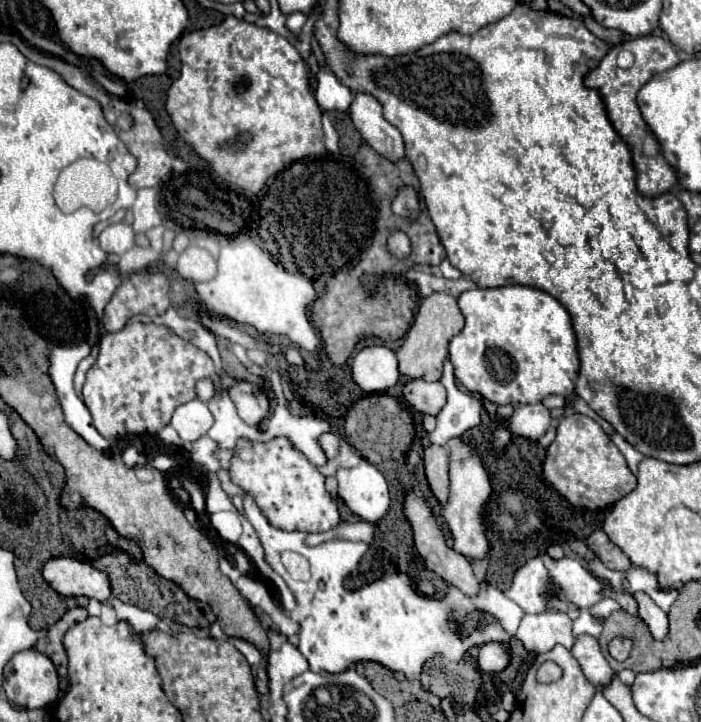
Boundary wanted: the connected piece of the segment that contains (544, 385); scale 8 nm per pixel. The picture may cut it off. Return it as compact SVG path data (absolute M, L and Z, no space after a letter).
M531 286L475 288L459 296L459 310L465 318L465 326L451 338L449 358L455 366L455 378L469 392L477 392L493 404L535 404L549 394L573 394L579 374L577 338L569 312L551 294Z

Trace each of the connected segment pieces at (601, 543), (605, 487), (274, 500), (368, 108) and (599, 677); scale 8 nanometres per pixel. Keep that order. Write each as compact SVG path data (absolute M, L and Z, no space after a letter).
M595 530L587 538L587 546L609 570L629 570L631 568L629 558L623 554L623 550L619 546L615 546L609 540L609 536L603 530Z
M577 412L561 418L557 426L557 438L547 450L541 478L553 484L555 490L571 504L591 510L613 504L637 486L637 480L629 470L625 458L611 442L611 438L603 432L603 428L589 416Z
M277 436L269 442L251 442L241 438L235 456L229 462L233 484L253 496L259 510L271 526L287 532L327 532L339 526L339 508L325 490L325 476L307 460L303 452L293 448L291 440Z
M357 92L349 106L349 116L363 140L375 152L389 160L401 160L405 156L403 138L399 130L383 118L383 106L375 96Z
M579 636L575 646L573 646L573 656L579 662L583 674L587 676L587 680L597 688L603 690L605 686L609 686L609 682L615 676L615 670L607 664L605 656L601 654L599 642L593 636Z

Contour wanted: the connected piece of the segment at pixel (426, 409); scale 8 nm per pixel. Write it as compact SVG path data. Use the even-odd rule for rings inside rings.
M421 378L405 384L405 400L419 412L437 416L445 406L445 388L441 382L425 382Z

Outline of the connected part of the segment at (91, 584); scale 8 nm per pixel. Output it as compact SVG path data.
M51 558L43 566L43 578L61 596L87 596L99 602L107 602L111 596L107 574L95 570L89 562Z

